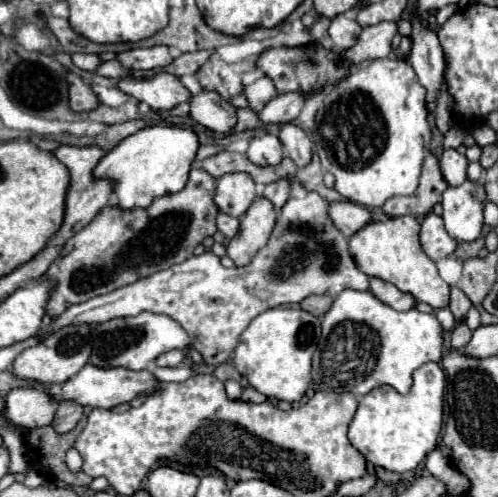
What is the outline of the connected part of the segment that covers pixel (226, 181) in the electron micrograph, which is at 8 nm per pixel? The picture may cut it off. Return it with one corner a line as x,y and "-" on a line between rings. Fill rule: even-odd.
227,173
217,179
215,203
227,215
241,217
255,197
255,181
249,177
249,173

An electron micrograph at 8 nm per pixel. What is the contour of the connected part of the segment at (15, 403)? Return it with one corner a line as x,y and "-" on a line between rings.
19,387
7,395
5,415
13,427
35,429
51,425
57,405
49,401
45,387

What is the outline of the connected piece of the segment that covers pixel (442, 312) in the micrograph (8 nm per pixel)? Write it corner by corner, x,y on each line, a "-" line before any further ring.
441,307
441,309
437,309
435,317
439,319
443,331
451,331
451,329
455,327
455,317
453,317
453,313
451,313
449,307

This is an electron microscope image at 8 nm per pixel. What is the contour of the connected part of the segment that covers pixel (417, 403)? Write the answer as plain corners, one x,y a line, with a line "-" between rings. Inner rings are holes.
425,363
415,371
413,387
405,395
397,393
391,385
381,385
377,389
371,389
363,397
359,397
357,413
349,425
351,445
359,449
365,455
365,459
373,463
375,467
383,467
395,473
413,471
427,457
427,453
437,447
437,439
439,439
441,425
443,425
443,393
445,393
446,383
447,378
439,363

